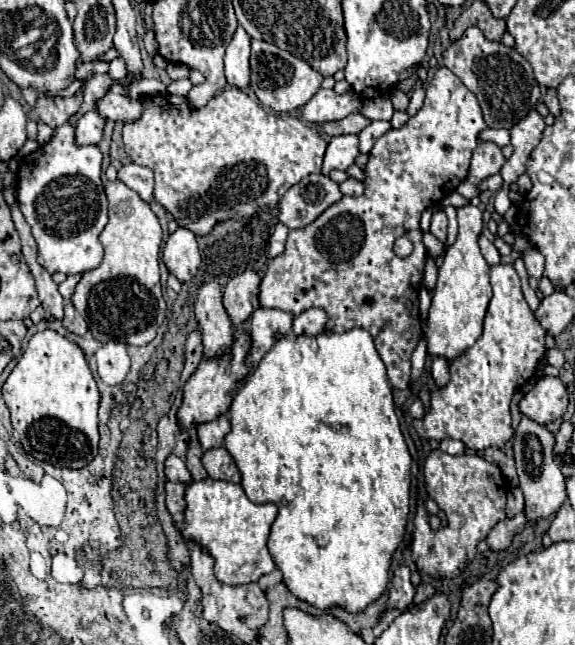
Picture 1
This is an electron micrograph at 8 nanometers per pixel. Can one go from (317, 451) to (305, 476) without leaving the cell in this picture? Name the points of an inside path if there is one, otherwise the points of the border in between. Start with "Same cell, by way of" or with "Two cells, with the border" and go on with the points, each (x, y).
Same cell, by way of (306, 458)

